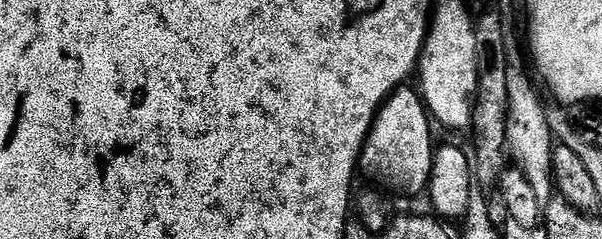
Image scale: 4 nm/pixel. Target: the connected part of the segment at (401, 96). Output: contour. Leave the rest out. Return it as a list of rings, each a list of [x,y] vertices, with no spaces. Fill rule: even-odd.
[[[401,86],[383,102],[378,115],[370,127],[370,134],[362,146],[359,158],[359,171],[365,173],[372,181],[387,191],[394,191],[408,196],[414,196],[429,187],[432,164],[434,163],[434,143],[430,132],[432,120],[429,111],[422,101],[421,95],[410,86]]]

